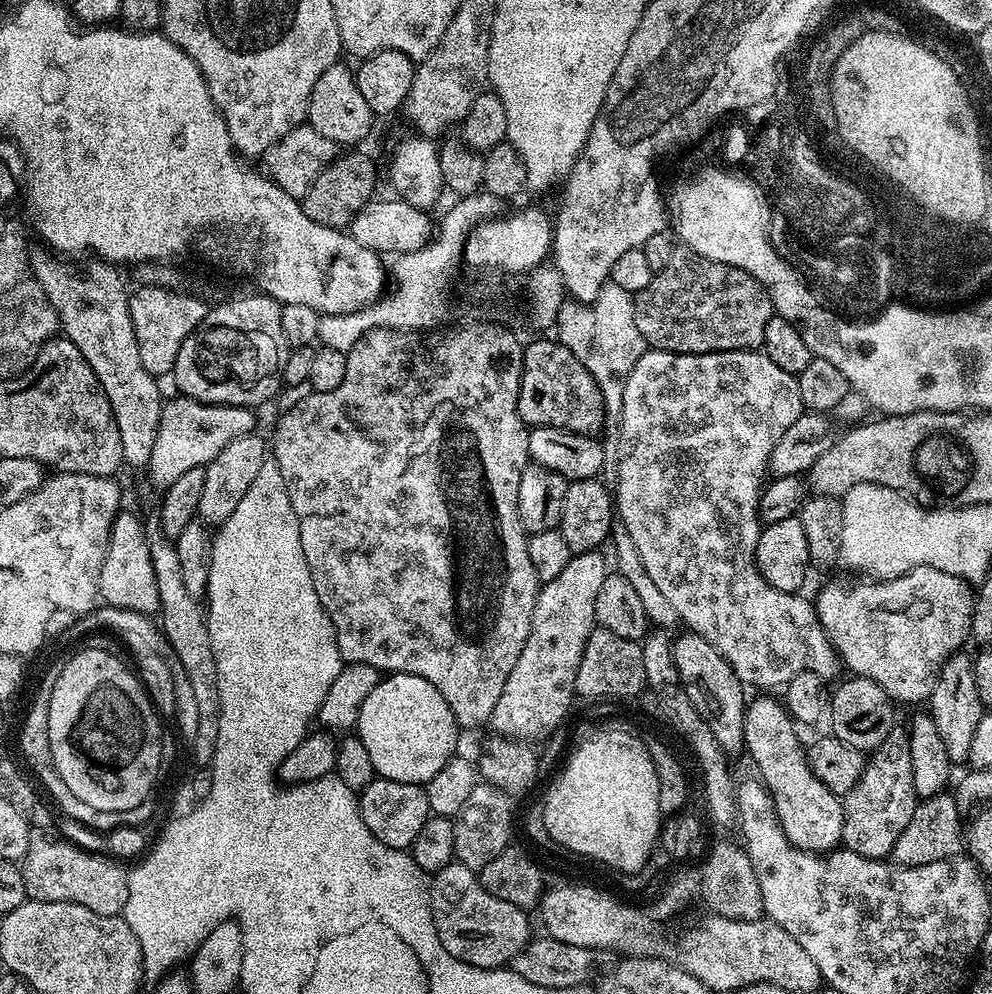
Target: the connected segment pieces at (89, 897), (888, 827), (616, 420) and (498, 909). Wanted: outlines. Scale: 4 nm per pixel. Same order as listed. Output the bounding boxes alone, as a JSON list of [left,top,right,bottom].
[[19,830,127,916],[842,727,918,860],[555,282,646,481],[430,864,529,968]]

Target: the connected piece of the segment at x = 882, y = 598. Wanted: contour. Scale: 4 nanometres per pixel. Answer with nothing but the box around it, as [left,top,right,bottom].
[814,566,974,705]

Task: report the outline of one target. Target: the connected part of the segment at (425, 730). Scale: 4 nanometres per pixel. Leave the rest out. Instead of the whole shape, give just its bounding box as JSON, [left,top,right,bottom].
[355,674,458,785]

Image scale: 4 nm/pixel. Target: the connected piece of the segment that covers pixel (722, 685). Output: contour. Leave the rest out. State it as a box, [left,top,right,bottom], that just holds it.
[672,631,746,754]

